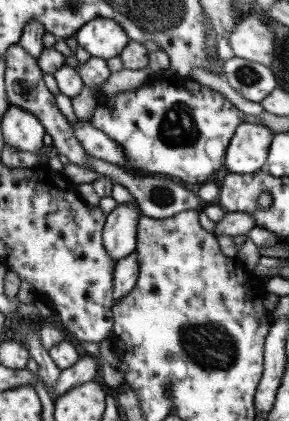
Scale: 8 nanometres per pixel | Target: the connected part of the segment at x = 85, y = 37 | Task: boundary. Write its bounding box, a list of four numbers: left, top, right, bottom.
[74,17,130,61]

